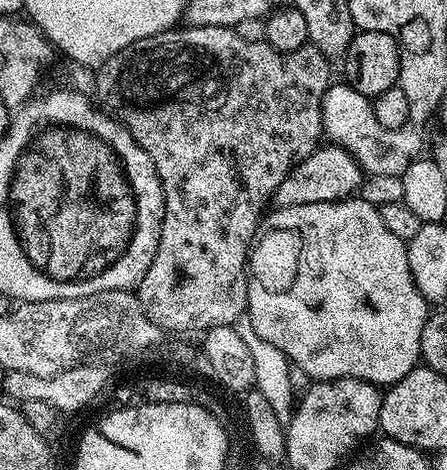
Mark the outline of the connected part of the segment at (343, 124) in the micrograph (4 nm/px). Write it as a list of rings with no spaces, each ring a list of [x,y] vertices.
[[[333,82],[328,91],[320,98],[320,112],[324,135],[329,144],[341,147],[356,158],[361,172],[368,175],[399,175],[421,154],[420,138],[422,132],[412,127],[412,121],[406,121],[402,129],[382,129],[378,117],[374,117],[372,99],[358,93],[347,82]]]

